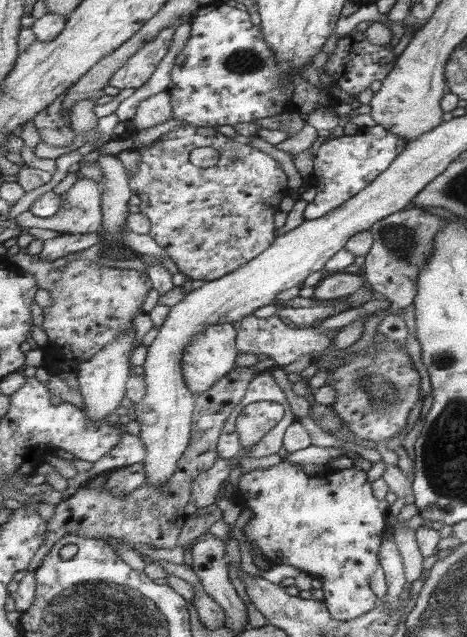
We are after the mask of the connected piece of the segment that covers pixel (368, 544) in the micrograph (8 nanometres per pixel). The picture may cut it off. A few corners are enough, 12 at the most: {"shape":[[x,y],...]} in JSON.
{"shape":[[350,467],[239,477],[243,534],[321,580],[334,618],[375,609],[388,500]]}

